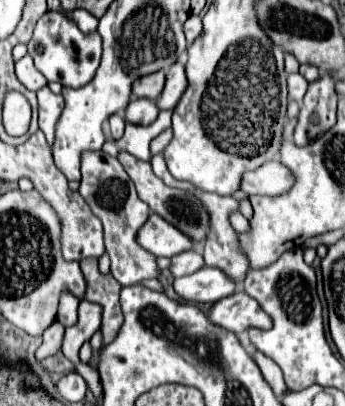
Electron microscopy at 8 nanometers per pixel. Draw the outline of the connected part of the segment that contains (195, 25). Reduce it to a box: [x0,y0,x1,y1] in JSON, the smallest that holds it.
[184,16,202,44]

